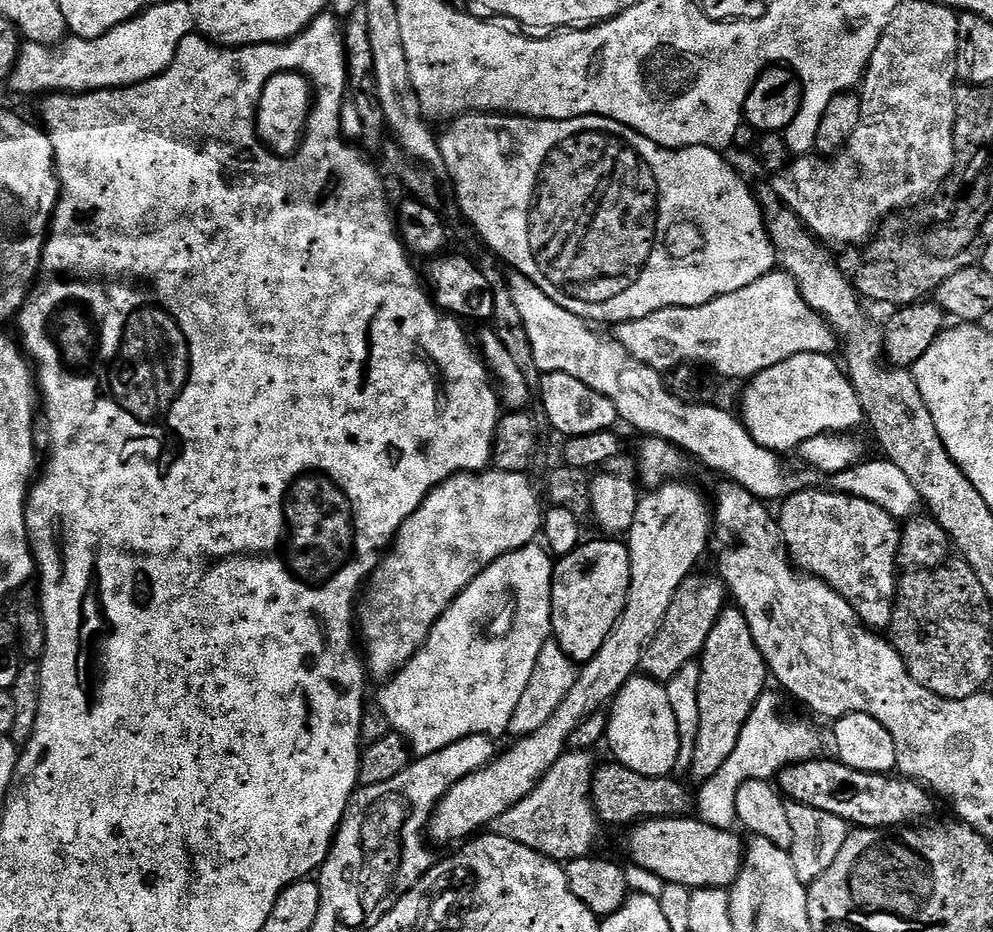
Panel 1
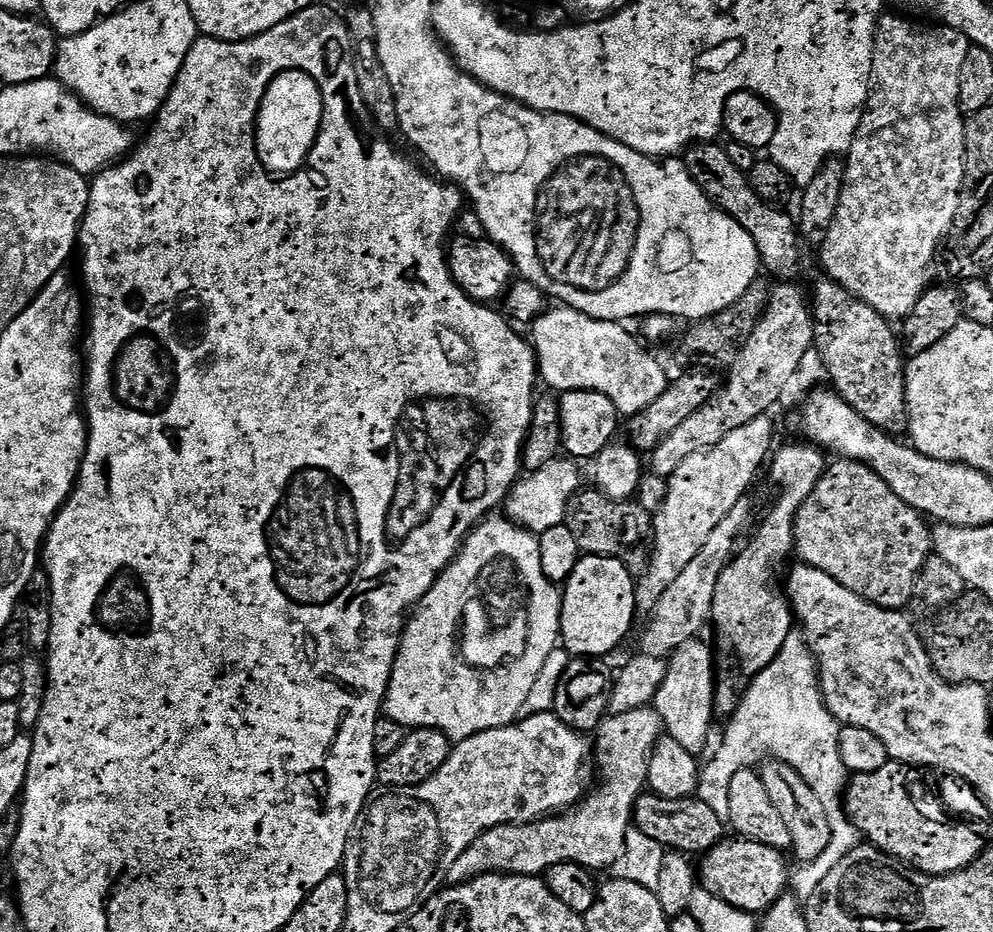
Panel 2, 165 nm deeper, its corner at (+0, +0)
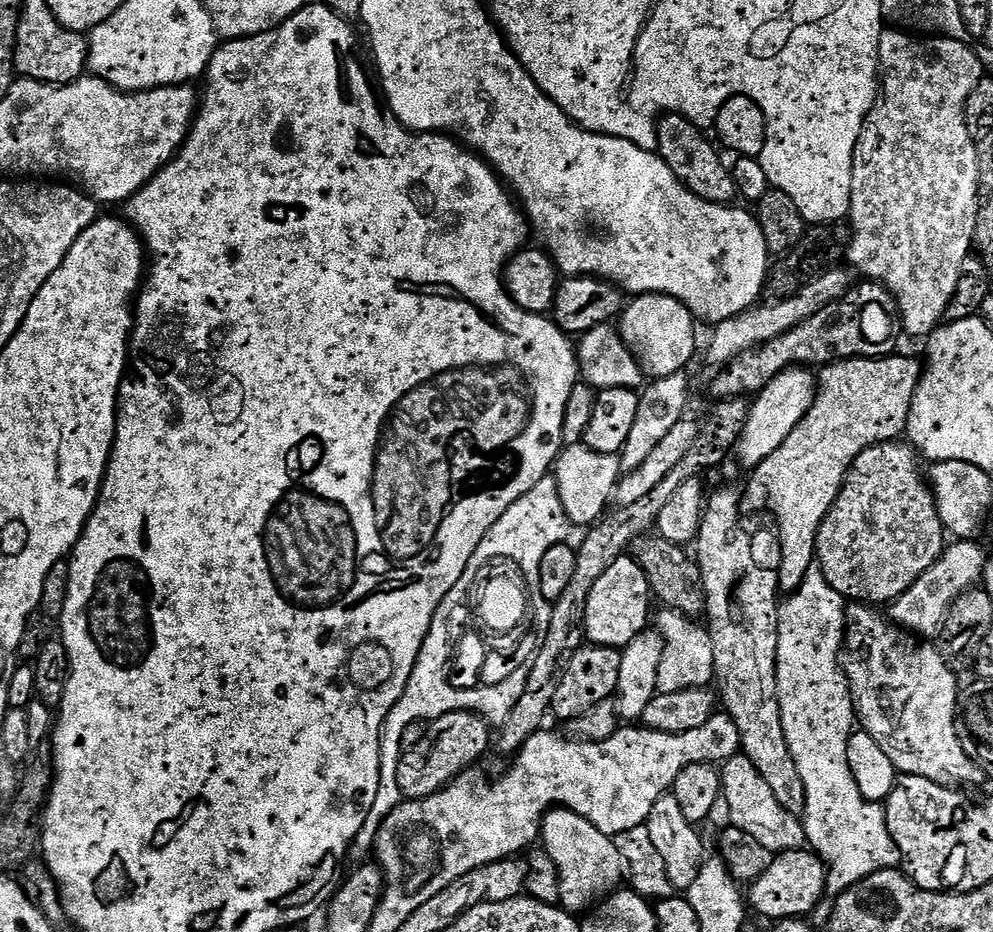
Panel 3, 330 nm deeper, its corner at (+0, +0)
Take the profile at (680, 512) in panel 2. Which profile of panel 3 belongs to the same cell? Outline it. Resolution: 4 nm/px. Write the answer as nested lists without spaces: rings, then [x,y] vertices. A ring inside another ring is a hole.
[[[804,366],[788,368],[774,377],[751,401],[748,420],[734,444],[734,453],[745,464],[745,469],[757,468],[763,460],[770,458],[770,454],[774,454],[774,450],[778,450],[778,446],[790,438],[790,430],[794,430],[794,426],[798,426],[798,422],[802,422],[810,410],[816,397],[817,377],[808,372],[811,371]]]

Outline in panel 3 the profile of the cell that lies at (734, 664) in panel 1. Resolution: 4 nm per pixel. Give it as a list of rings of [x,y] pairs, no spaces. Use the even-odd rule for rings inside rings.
[[[881,354],[875,358],[853,358],[851,360],[838,360],[834,364],[825,364],[819,369],[818,379],[816,382],[816,397],[810,406],[810,410],[802,418],[802,422],[798,422],[798,426],[794,426],[794,430],[790,430],[790,438],[786,438],[786,442],[782,442],[782,446],[778,446],[778,450],[774,450],[774,454],[770,454],[770,458],[766,458],[757,468],[751,469],[748,485],[742,488],[742,508],[745,513],[748,512],[764,512],[768,508],[770,515],[776,519],[776,532],[780,535],[780,568],[778,567],[778,575],[780,577],[781,593],[791,594],[795,592],[798,586],[802,586],[802,578],[806,578],[806,574],[814,567],[816,559],[816,539],[818,538],[818,530],[822,526],[822,522],[826,518],[826,514],[830,514],[830,510],[834,506],[834,502],[838,498],[838,494],[842,490],[844,480],[848,477],[848,471],[852,468],[852,463],[858,458],[858,454],[862,454],[867,448],[872,448],[876,444],[887,444],[896,442],[905,435],[908,426],[908,415],[910,414],[910,406],[914,402],[914,394],[916,387],[920,385],[922,375],[921,361],[911,360],[908,356],[888,356],[889,354]]]

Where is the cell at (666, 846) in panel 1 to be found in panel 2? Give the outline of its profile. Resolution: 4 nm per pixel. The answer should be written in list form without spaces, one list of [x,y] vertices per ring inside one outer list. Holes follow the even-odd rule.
[[[725,838],[703,853],[698,864],[699,883],[718,898],[730,902],[743,912],[763,914],[785,895],[790,884],[790,868],[784,861],[785,853],[779,848],[771,848],[762,842],[743,838]]]

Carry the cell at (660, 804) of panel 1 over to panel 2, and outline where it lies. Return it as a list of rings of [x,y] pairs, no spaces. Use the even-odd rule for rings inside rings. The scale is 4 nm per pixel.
[[[645,791],[636,799],[636,808],[632,811],[634,827],[661,844],[665,850],[685,854],[703,854],[715,844],[725,839],[726,822],[706,806],[696,796],[686,798],[664,798],[654,791]]]

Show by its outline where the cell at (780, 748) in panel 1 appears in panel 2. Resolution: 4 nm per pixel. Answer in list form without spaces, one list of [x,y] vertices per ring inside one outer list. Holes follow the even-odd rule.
[[[793,630],[790,638],[786,638],[786,646],[778,650],[778,658],[766,666],[756,676],[751,677],[750,683],[743,691],[740,697],[740,704],[736,707],[736,713],[727,721],[728,729],[724,732],[724,741],[720,744],[720,749],[716,753],[713,751],[707,757],[706,763],[700,770],[700,787],[698,789],[698,798],[718,814],[725,822],[730,818],[730,782],[734,779],[734,774],[743,768],[755,769],[761,762],[770,760],[781,760],[786,762],[802,778],[806,778],[806,786],[818,794],[822,806],[826,810],[826,818],[830,822],[830,846],[822,850],[818,858],[801,863],[800,869],[795,869],[794,875],[790,880],[790,888],[796,899],[800,902],[807,902],[814,898],[818,886],[822,886],[822,880],[846,854],[850,854],[854,849],[860,847],[862,837],[860,831],[848,821],[848,815],[844,813],[842,797],[846,791],[846,785],[850,779],[850,773],[844,767],[842,754],[840,753],[840,721],[830,714],[830,710],[824,701],[824,691],[820,687],[820,669],[816,667],[816,657],[808,648],[808,642],[799,631]]]

